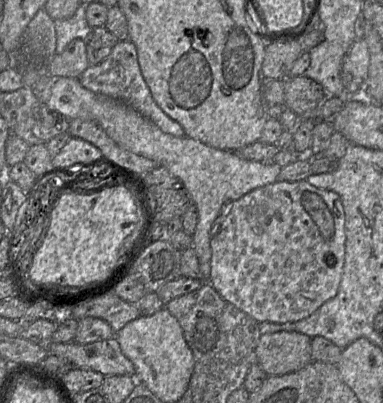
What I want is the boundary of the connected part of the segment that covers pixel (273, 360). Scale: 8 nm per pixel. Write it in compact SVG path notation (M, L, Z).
M295 331L261 334L256 362L267 376L296 372L312 361L309 336Z

